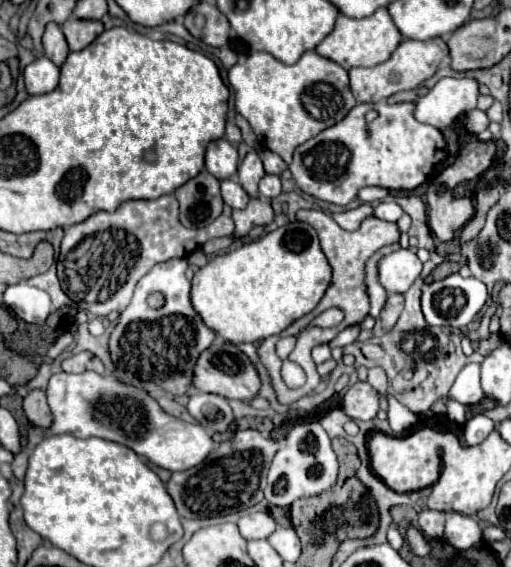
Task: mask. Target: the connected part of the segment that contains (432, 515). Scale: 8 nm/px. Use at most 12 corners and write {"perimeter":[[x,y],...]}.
{"perimeter":[[421,510],[419,530],[437,540],[445,534],[445,514]]}

